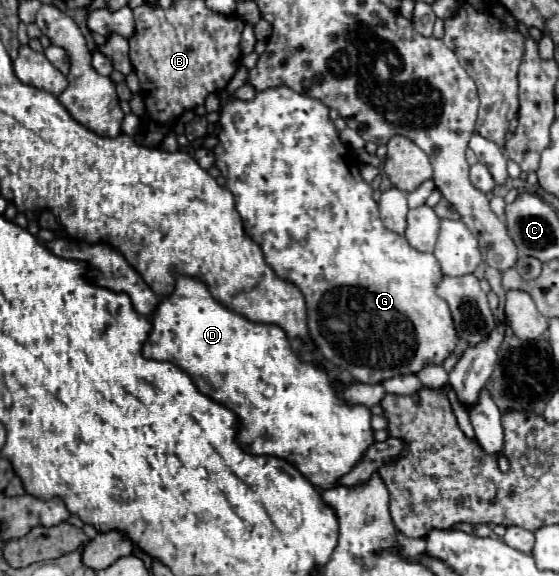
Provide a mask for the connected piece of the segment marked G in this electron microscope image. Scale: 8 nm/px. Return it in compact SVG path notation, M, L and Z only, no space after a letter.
M280 86L274 90L258 92L256 98L250 102L238 100L238 98L228 100L220 110L220 126L222 126L222 132L218 134L220 142L214 148L216 166L220 168L222 176L226 178L226 188L234 194L236 210L244 222L244 232L248 238L252 238L262 248L264 260L272 266L272 270L280 278L294 282L302 290L302 294L306 298L306 310L308 310L308 330L310 330L310 336L312 336L316 348L324 356L324 360L328 360L332 366L348 370L356 378L356 382L362 382L362 384L380 384L380 382L394 378L394 376L418 374L428 364L442 364L454 352L460 338L454 328L454 320L452 320L452 314L450 314L446 300L442 300L436 294L436 286L442 282L440 264L434 258L434 254L424 254L424 252L414 250L406 242L404 236L390 232L382 224L380 214L378 214L378 204L372 198L372 186L368 182L364 182L364 178L360 176L358 160L354 156L350 158L350 168L348 168L348 148L340 142L340 136L334 128L334 122L328 118L328 106L324 106L316 98L306 98L286 86Z

